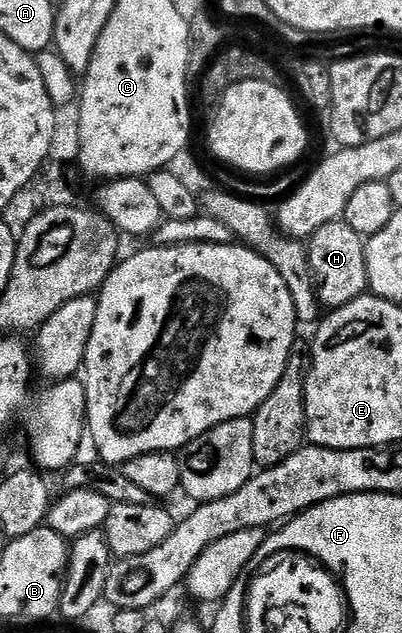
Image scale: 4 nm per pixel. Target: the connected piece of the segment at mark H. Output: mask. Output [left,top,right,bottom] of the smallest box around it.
[307,219,368,310]

